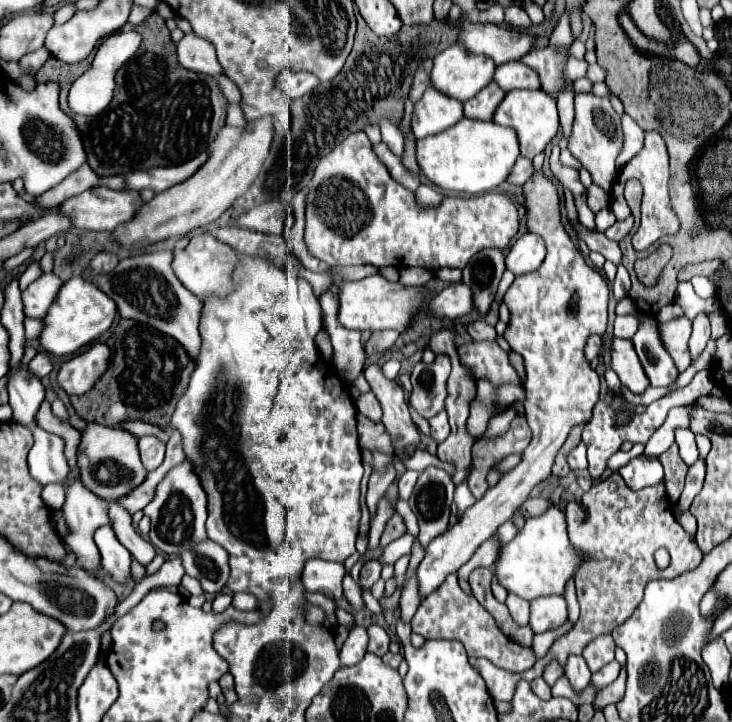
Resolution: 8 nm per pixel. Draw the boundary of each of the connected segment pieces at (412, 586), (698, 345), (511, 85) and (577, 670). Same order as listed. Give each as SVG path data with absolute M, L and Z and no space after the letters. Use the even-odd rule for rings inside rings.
M416 574L404 584L402 592L400 592L400 616L404 622L412 620L412 614L416 612L420 604L420 592L416 590Z
M698 314L694 318L694 330L692 330L692 336L690 336L690 342L688 342L688 350L690 350L692 362L702 354L702 350L706 348L708 338L710 338L708 318L706 318L706 314Z
M520 60L496 66L494 82L504 92L510 92L516 88L540 88L540 80L538 80L536 72L530 70L526 64L522 64Z
M572 654L572 658L568 658L568 662L566 662L564 668L566 668L566 678L570 680L570 684L576 690L584 690L588 686L592 672L588 670L588 664L584 662L582 656Z

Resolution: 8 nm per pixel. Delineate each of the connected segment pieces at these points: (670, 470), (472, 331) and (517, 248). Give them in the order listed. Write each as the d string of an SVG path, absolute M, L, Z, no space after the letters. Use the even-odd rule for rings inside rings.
M674 442L664 454L658 456L658 460L664 466L664 480L666 480L666 492L672 504L678 502L682 490L684 490L684 478L688 472L688 466L682 462L678 454L678 444Z
M474 322L468 326L468 334L474 338L474 340L490 340L494 342L498 338L496 330L494 328L488 328L486 322Z
M524 234L508 250L506 270L510 270L514 276L534 272L542 264L544 254L546 254L544 240L536 234Z

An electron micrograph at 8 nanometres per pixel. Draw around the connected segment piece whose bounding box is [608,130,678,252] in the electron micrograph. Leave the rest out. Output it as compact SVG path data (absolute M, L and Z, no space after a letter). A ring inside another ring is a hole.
M652 130L644 132L642 150L616 176L616 182L614 182L612 192L610 192L610 204L608 204L616 218L626 218L628 216L628 204L624 200L624 184L630 178L640 180L642 186L644 186L642 222L640 222L640 228L638 228L636 236L632 238L634 250L640 252L640 250L646 250L650 244L654 244L658 238L668 236L668 234L676 234L676 230L678 230L678 218L672 212L670 198L668 198L668 152L666 152L666 144L664 144L664 140L658 132L652 132Z

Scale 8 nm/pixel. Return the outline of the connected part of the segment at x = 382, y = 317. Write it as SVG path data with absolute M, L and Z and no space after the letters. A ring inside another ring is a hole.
M380 274L368 276L358 282L342 282L338 286L338 322L348 330L388 330L394 328L398 332L404 332L410 324L410 320L416 316L416 312L422 306L424 290L422 288L408 288L400 282L392 284Z

